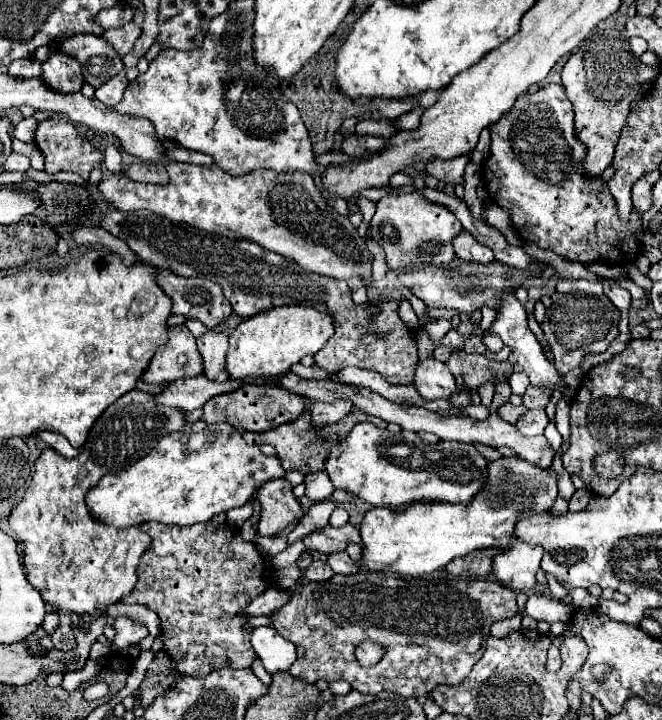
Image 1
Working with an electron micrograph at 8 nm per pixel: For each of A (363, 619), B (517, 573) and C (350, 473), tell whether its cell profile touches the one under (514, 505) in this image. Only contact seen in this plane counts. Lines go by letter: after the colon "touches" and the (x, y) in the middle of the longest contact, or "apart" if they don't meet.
A: touches (423, 574)
B: touches (510, 545)
C: touches (454, 503)

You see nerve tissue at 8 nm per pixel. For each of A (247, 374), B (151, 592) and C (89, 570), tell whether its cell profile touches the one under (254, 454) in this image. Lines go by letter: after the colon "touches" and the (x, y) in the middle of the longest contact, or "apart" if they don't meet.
A: apart
B: touches (180, 525)
C: touches (117, 472)

